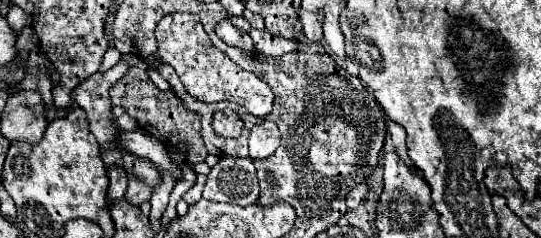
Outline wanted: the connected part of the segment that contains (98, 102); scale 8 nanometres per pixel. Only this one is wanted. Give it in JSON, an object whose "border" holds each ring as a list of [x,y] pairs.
{"border":[[[120,61],[108,73],[104,73],[104,75],[96,73],[96,75],[88,77],[88,81],[82,81],[76,87],[76,93],[72,93],[72,99],[76,101],[76,105],[86,111],[88,121],[90,121],[90,131],[94,133],[94,137],[98,139],[98,143],[104,149],[112,147],[112,145],[108,145],[108,141],[112,139],[112,133],[120,131],[116,125],[110,123],[112,103],[110,103],[110,97],[108,97],[108,89],[118,79],[122,79],[128,73],[130,67],[132,65],[128,61]]]}

